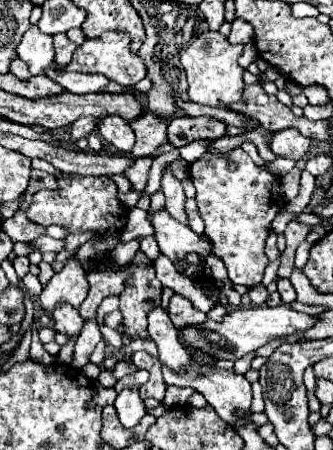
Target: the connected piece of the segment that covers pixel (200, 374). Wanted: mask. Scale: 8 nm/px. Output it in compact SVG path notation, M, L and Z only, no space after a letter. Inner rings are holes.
M162 366L162 374L164 374L164 380L166 384L174 384L174 386L190 386L194 388L196 392L200 392L208 404L216 410L216 414L226 420L230 426L240 426L240 424L254 424L254 426L264 426L268 422L268 418L264 414L256 414L250 410L250 404L252 404L252 388L250 388L250 382L246 380L246 376L242 374L236 374L236 372L228 372L228 370L214 370L214 368L194 368L194 366L188 366L184 374L174 374L168 366Z

